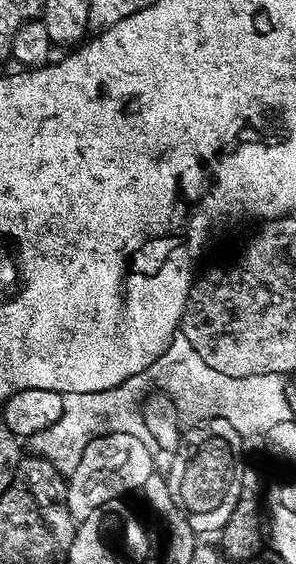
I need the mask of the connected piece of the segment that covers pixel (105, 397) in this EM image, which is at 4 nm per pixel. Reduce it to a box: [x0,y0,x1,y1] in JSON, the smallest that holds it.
[26,379,152,477]

